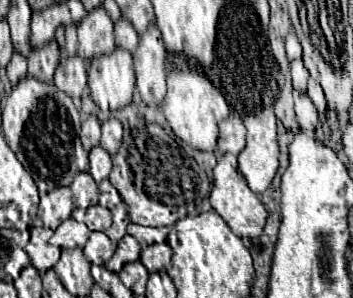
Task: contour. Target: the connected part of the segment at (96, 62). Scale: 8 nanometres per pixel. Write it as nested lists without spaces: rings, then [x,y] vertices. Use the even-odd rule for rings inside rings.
[[[114,49],[108,55],[94,57],[88,67],[92,101],[102,111],[114,111],[132,103],[134,81],[132,55],[126,49]]]

